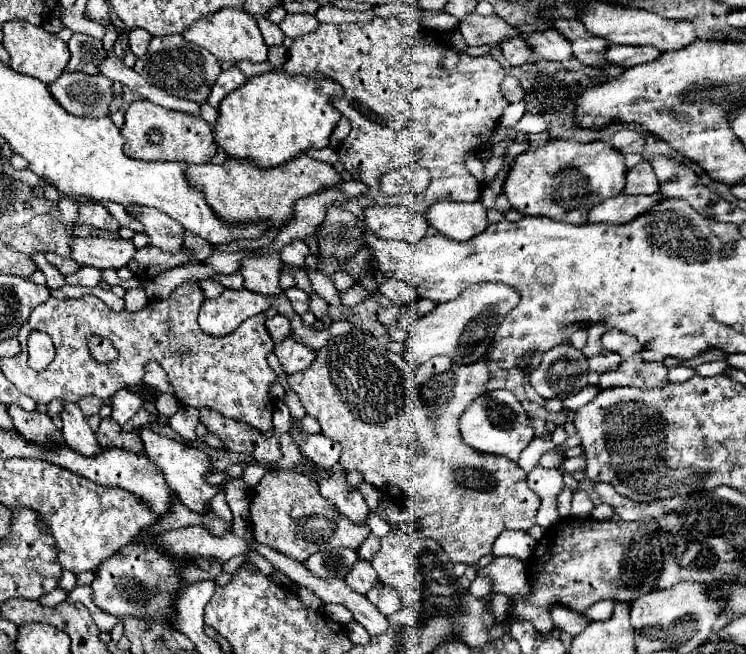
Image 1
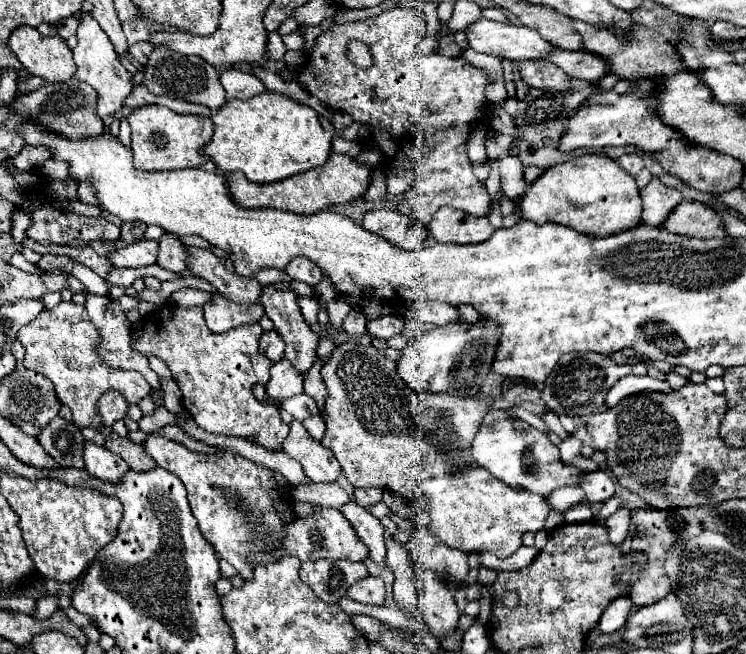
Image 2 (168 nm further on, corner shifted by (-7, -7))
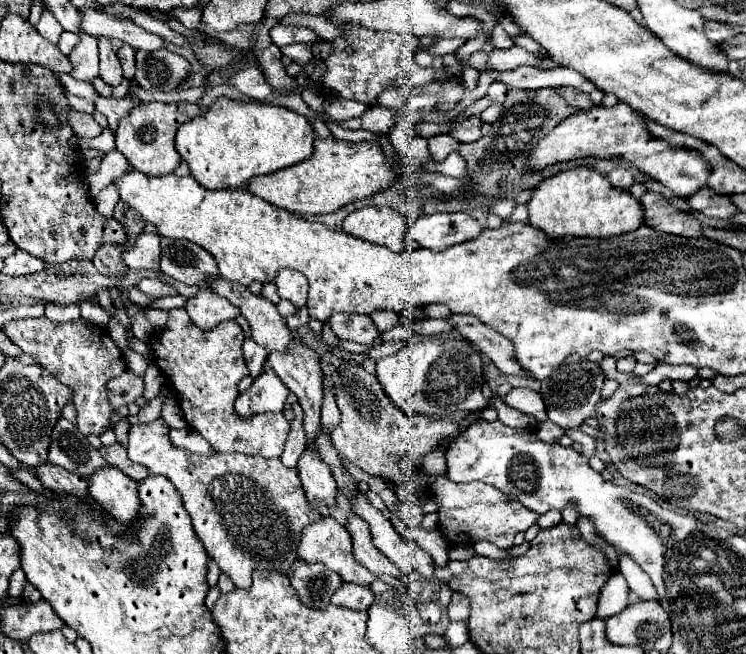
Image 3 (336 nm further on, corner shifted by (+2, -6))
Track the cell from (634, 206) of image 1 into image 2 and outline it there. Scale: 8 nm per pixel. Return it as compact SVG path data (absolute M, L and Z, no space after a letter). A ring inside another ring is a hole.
M681 200L673 208L673 212L665 218L665 224L659 228L679 234L689 234L697 238L725 238L725 230L721 218L707 206L691 200Z

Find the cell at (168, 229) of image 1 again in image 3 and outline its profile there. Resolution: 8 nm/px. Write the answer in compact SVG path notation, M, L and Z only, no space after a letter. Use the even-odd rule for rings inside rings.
M230 281L216 283L214 291L240 309L240 313L248 319L252 339L258 345L262 345L268 353L270 351L284 353L294 343L294 335L288 331L284 317L278 315L276 305L272 305L268 299L250 293L248 287L242 287L240 283Z

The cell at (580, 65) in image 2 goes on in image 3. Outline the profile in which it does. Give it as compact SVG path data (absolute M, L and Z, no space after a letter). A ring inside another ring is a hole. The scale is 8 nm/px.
M512 47L512 49L506 49L506 51L494 49L488 55L488 69L490 71L510 71L510 69L516 69L520 65L532 65L532 67L538 67L538 69L556 69L558 67L550 57L538 59L536 55L528 53L522 47Z

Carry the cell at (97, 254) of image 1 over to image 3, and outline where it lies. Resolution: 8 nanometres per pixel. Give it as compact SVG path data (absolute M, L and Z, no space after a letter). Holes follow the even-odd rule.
M140 233L136 245L122 253L122 259L130 269L160 271L160 235Z

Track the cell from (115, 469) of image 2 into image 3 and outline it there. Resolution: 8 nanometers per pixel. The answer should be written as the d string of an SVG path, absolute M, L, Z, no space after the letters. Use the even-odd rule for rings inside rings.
M116 467L96 471L90 479L90 497L116 521L134 525L140 517L138 483Z

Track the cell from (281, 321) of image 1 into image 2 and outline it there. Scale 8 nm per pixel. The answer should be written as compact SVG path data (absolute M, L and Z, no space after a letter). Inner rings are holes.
M275 330L263 332L263 336L259 340L259 348L273 362L277 362L277 360L281 360L285 356L285 342L279 336L279 332L275 332Z

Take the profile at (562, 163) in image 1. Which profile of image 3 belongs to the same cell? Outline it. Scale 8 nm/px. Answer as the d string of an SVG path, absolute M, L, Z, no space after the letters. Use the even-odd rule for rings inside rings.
M576 167L544 179L532 193L528 203L530 225L544 231L548 239L562 237L614 237L636 231L644 223L644 209L628 191L618 191L606 175Z

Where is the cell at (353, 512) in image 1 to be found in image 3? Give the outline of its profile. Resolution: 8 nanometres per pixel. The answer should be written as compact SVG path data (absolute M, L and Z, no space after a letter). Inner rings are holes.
M358 515L350 517L348 531L352 535L354 557L358 559L358 563L362 563L374 575L392 577L392 579L398 579L398 581L404 577L402 571L390 559L386 559L380 551L374 549L374 545L370 543L370 531L366 531L366 523L362 523L362 519L358 519Z

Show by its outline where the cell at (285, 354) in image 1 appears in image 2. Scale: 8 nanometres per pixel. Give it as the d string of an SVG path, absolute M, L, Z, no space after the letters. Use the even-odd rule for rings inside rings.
M283 358L271 366L271 380L267 384L267 394L271 402L291 398L295 394L303 392L303 374L295 372L295 366L291 366L291 360Z

